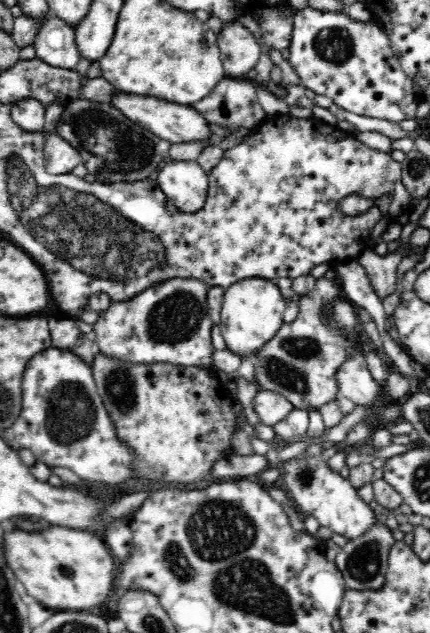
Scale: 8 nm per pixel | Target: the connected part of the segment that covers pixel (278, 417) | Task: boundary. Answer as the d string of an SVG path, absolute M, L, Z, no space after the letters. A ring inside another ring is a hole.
M259 390L253 399L253 409L265 425L279 423L293 408L294 405L284 395L269 390Z

